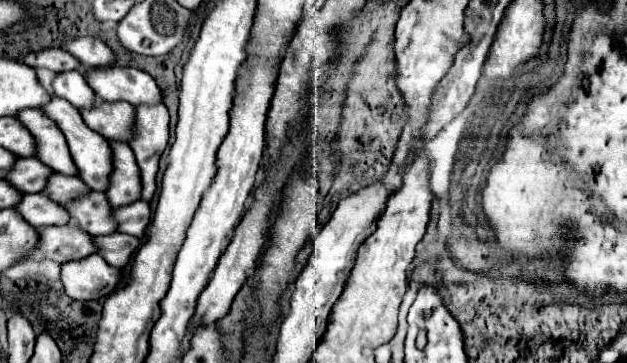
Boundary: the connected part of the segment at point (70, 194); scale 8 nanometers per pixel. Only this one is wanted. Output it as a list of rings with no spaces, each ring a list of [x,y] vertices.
[[[52,173],[46,181],[44,187],[44,195],[50,197],[56,203],[66,203],[74,197],[80,197],[88,191],[88,187],[78,179],[78,177],[70,177],[70,175],[62,175],[62,173]]]

